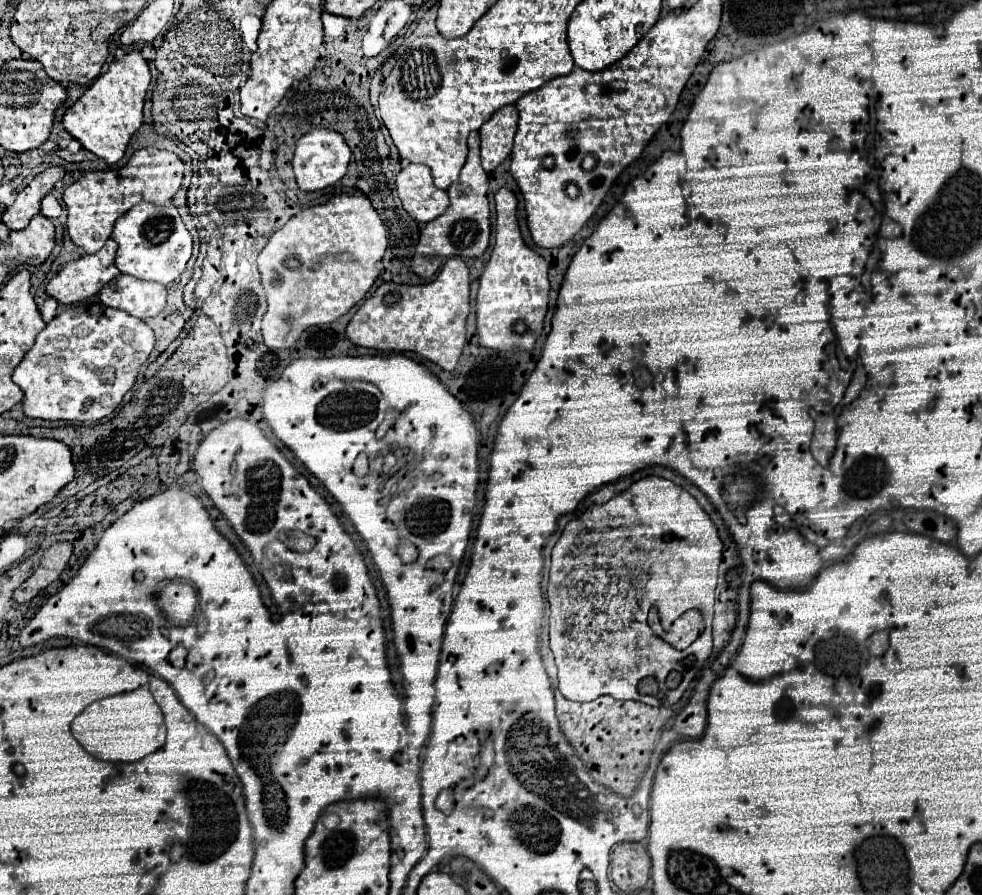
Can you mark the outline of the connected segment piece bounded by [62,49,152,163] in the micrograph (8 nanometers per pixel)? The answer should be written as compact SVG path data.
M130 51L126 61L110 63L108 71L102 73L84 95L64 113L64 129L82 143L84 149L98 155L106 163L118 163L124 157L130 137L142 125L144 99L150 85L150 67L140 51Z

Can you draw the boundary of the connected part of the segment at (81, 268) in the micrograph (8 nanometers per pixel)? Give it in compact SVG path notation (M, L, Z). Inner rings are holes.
M108 239L104 249L98 253L66 263L62 271L48 283L48 295L64 305L72 305L96 295L110 279L120 275L114 265L116 249L116 241Z

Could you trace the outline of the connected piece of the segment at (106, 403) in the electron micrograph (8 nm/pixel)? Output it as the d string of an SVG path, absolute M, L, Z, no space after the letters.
M72 305L62 315L54 317L44 331L38 333L34 347L24 355L20 365L14 369L12 381L22 389L24 415L30 419L48 421L74 421L74 423L96 423L114 413L122 403L124 395L136 383L140 367L148 361L154 349L152 329L138 317L106 305Z

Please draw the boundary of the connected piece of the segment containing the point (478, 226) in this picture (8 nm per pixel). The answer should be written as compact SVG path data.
M472 131L468 137L468 161L462 167L458 181L454 181L448 189L450 207L446 213L426 223L420 233L420 241L416 245L416 255L412 259L412 271L422 277L434 277L448 257L480 257L490 241L490 207L488 207L488 175L480 163L480 135Z

